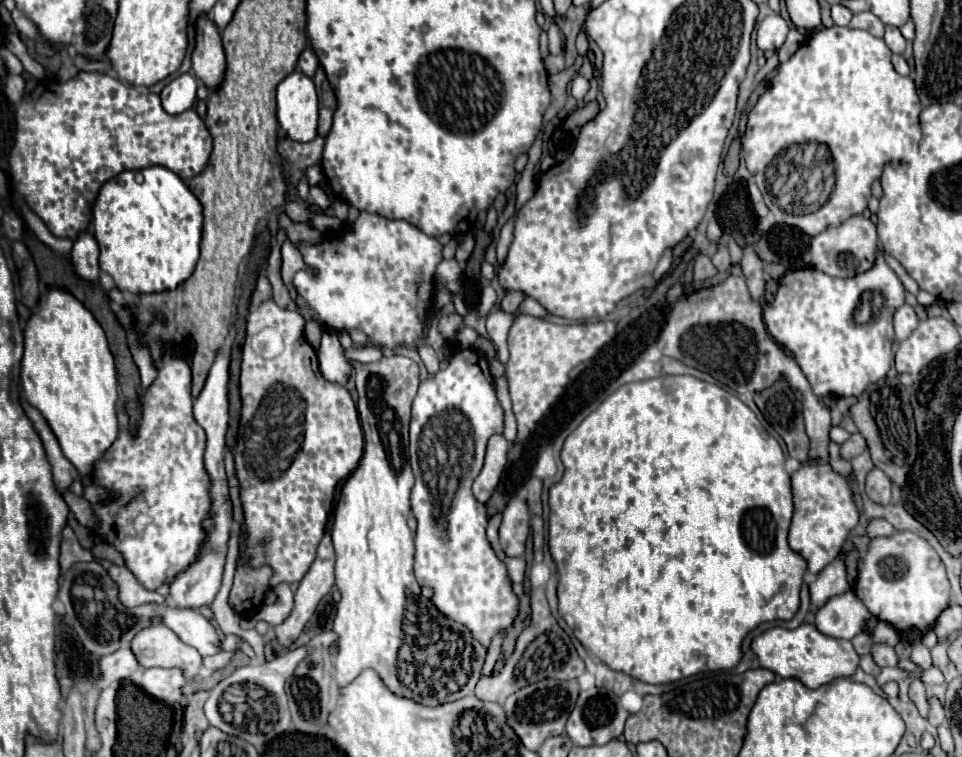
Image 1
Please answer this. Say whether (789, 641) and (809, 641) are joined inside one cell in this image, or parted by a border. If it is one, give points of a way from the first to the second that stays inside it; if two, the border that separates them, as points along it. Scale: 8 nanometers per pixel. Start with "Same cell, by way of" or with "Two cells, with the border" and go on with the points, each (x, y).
Same cell, by way of (799, 642)

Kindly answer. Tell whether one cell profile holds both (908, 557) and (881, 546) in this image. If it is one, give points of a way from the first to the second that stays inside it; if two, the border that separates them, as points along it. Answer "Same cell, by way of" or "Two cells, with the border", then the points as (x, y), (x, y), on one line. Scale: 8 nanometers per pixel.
Same cell, by way of (894, 548)

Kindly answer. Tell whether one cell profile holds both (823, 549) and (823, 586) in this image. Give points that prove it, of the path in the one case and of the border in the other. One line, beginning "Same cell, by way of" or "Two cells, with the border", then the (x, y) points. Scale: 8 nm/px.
Two cells, with the border (815, 576), (820, 574), (824, 567), (827, 567), (841, 554)

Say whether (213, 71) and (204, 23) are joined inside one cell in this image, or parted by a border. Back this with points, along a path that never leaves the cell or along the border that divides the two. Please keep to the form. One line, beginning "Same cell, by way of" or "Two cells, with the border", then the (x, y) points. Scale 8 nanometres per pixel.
Same cell, by way of (213, 47)

